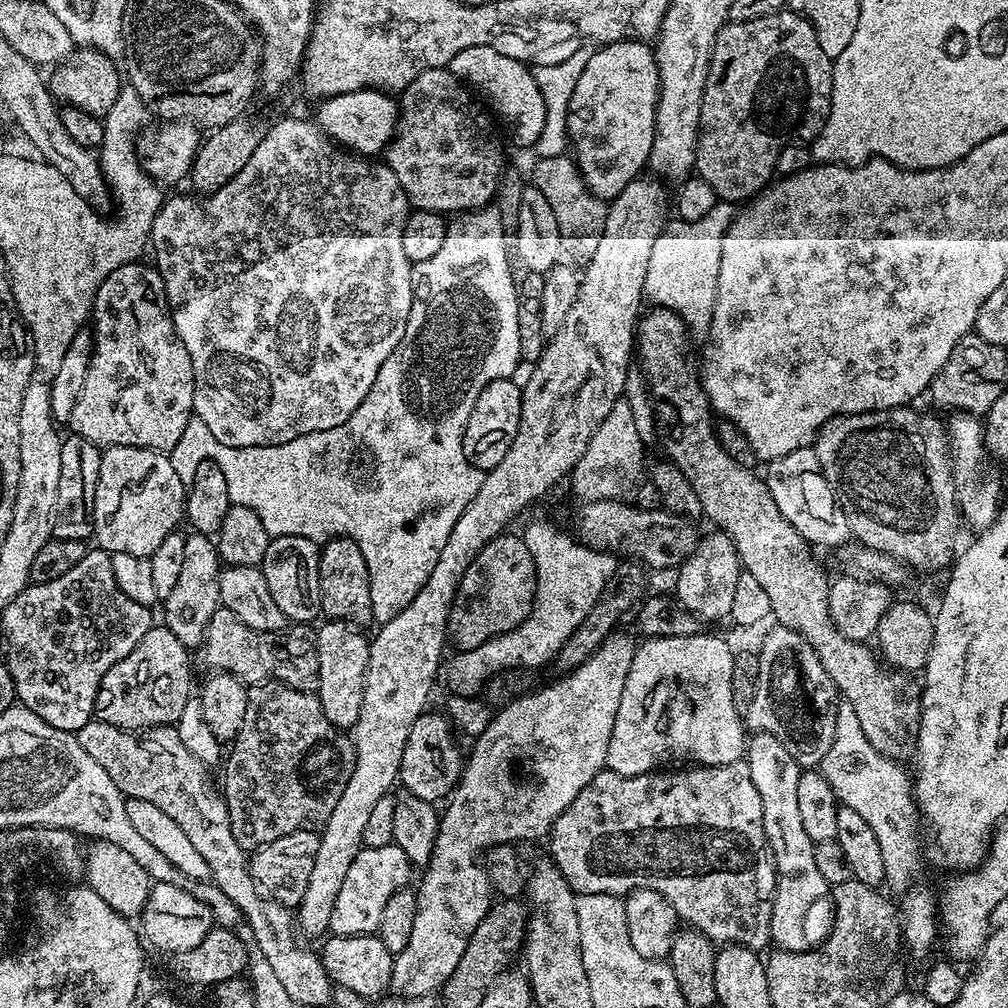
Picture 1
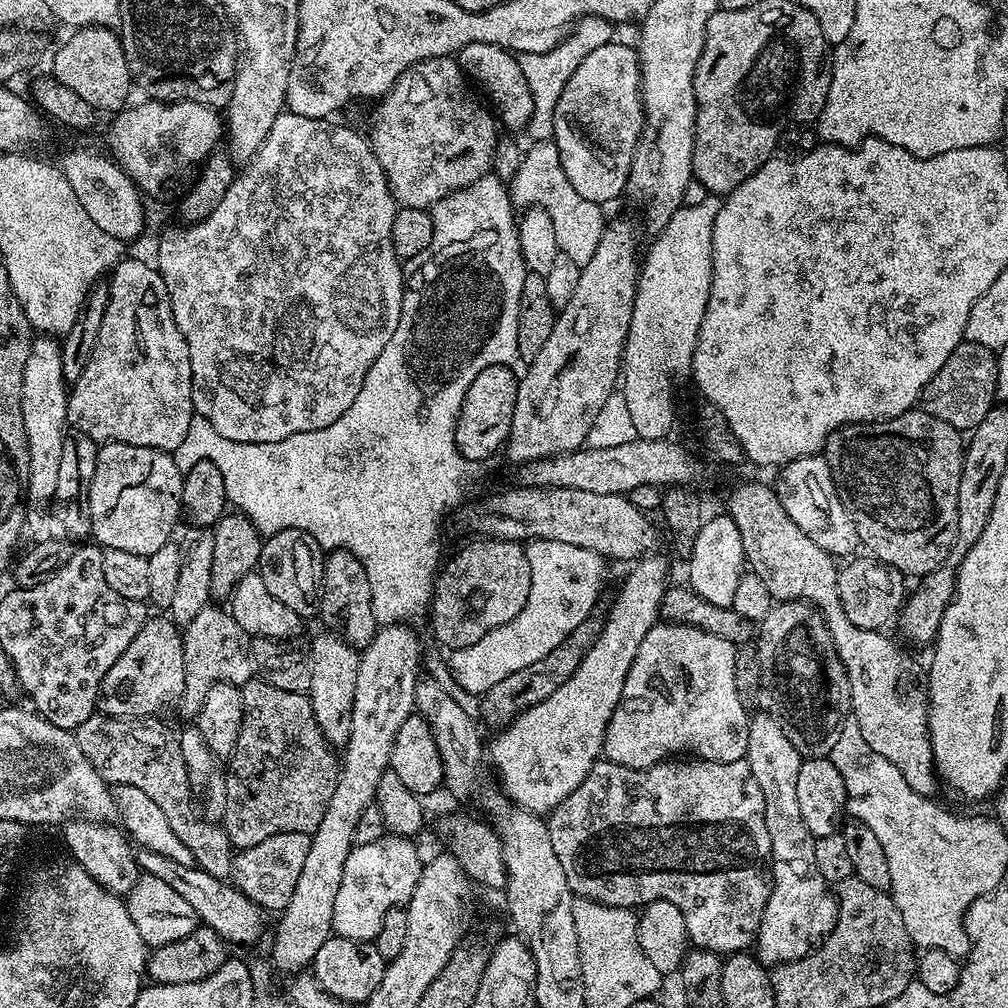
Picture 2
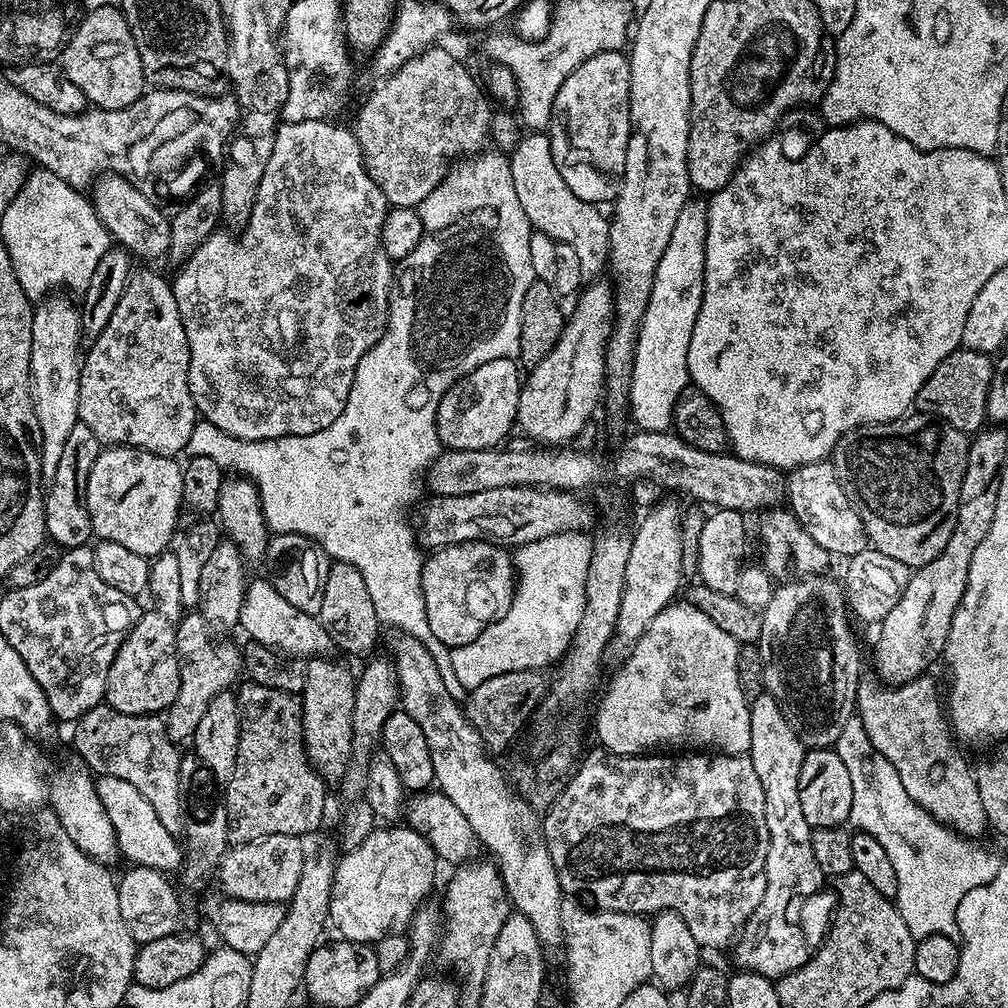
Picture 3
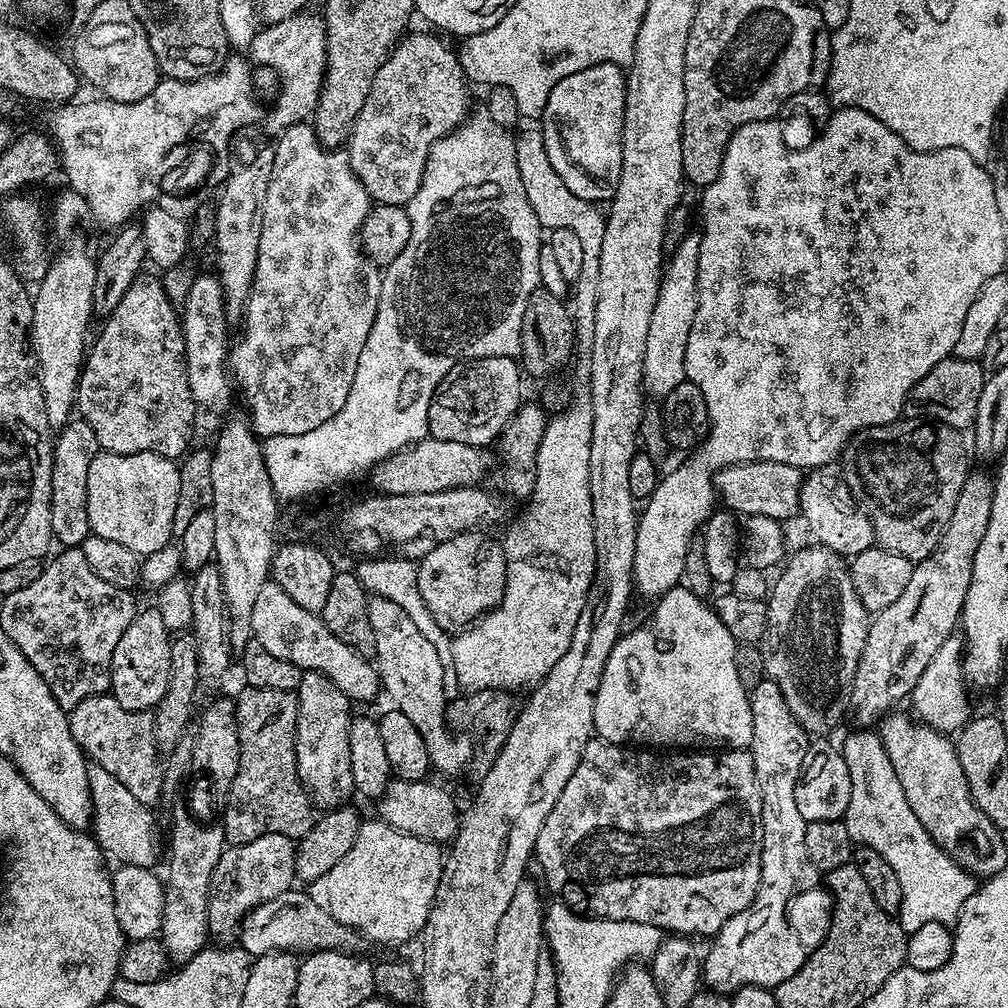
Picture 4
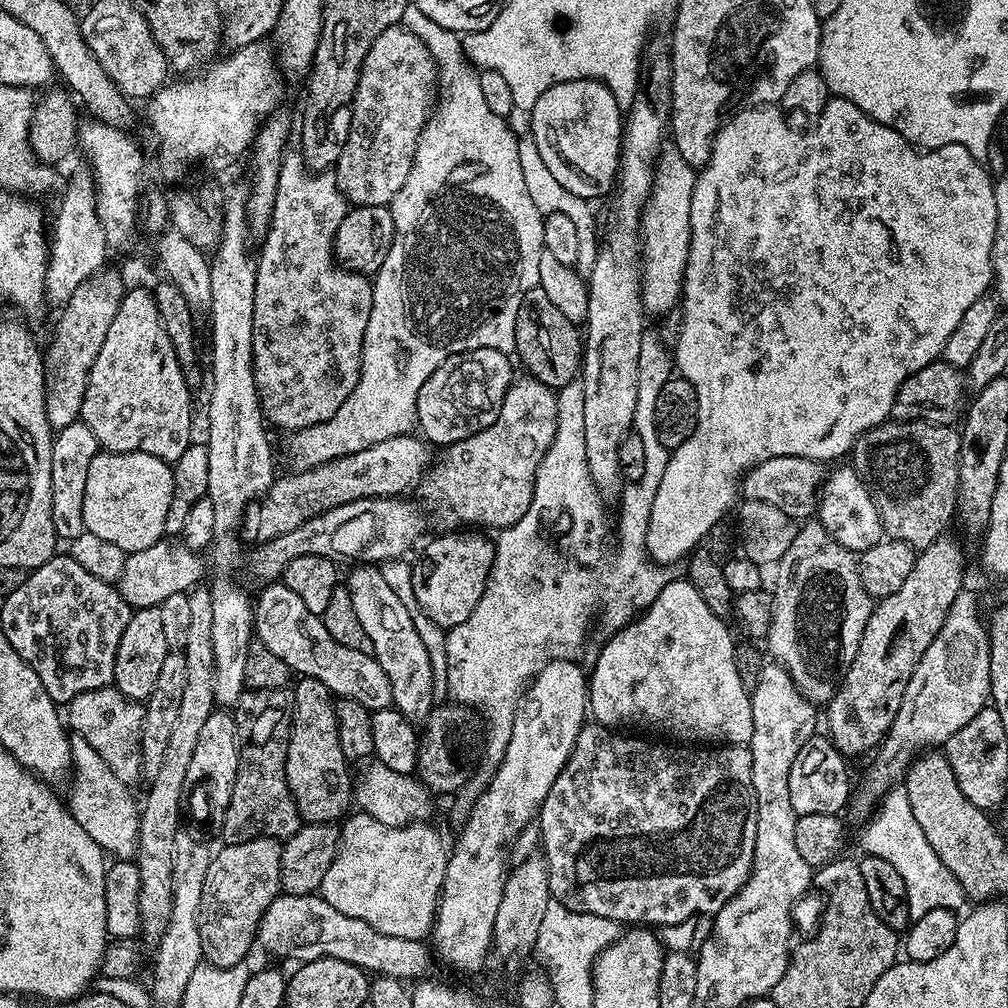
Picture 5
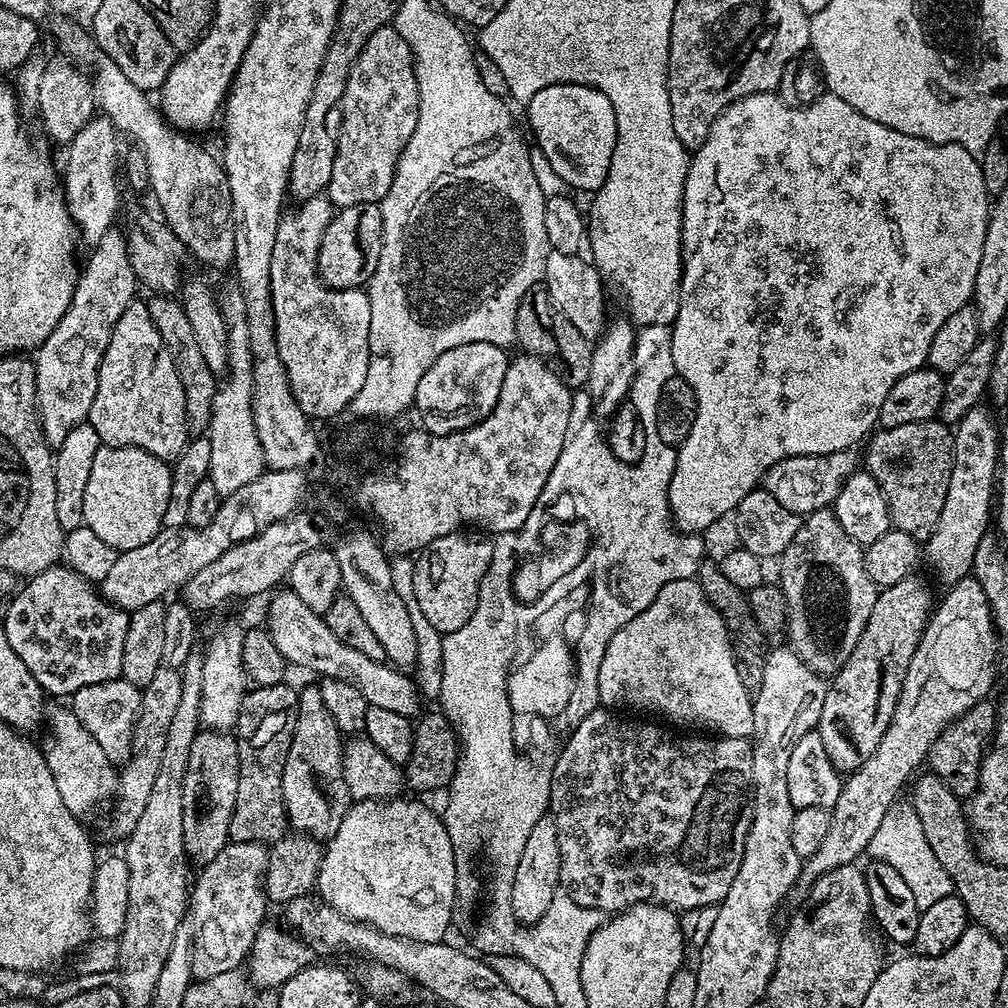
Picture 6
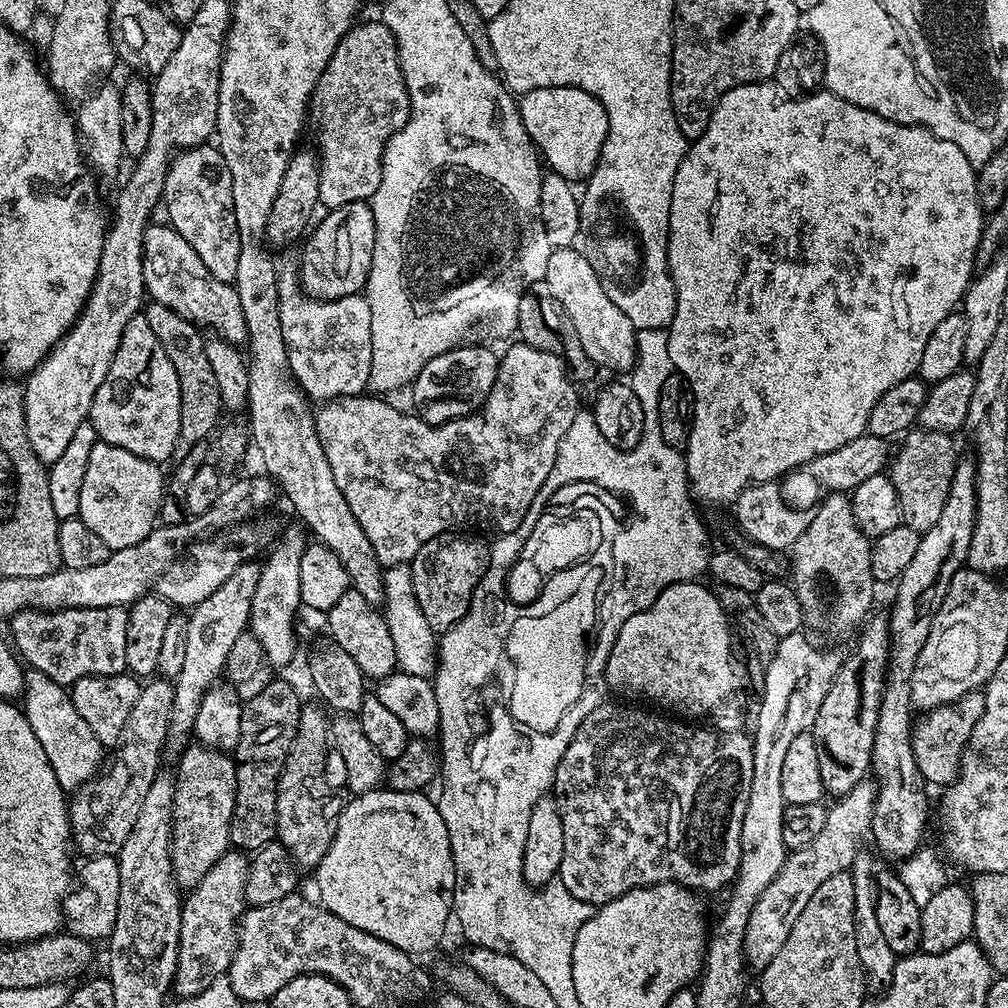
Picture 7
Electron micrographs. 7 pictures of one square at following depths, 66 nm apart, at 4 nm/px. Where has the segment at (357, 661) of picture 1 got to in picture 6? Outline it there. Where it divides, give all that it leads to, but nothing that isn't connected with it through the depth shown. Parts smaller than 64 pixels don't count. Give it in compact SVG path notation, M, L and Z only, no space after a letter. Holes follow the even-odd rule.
M319 683L308 684L304 689L301 687L296 693L294 734L290 742L290 750L286 754L286 766L282 770L282 798L289 825L297 833L317 842L327 842L334 834L338 834L338 826L342 826L342 818L346 818L350 807L346 780L343 778L343 758L342 734L334 718L330 718L330 710L326 710L326 702L322 699Z

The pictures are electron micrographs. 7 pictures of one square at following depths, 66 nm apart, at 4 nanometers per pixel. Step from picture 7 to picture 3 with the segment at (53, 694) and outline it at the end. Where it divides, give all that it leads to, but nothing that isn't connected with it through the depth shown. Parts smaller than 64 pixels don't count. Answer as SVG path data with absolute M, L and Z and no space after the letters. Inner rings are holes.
M113 776L99 777L96 780L96 789L98 798L102 806L106 806L106 814L114 826L116 847L122 856L132 860L128 862L141 868L156 868L165 874L172 874L172 871L175 873L181 867L182 848L177 837L172 836L166 826L162 826L161 819L154 812L154 806L146 802L141 791L130 786L130 782Z

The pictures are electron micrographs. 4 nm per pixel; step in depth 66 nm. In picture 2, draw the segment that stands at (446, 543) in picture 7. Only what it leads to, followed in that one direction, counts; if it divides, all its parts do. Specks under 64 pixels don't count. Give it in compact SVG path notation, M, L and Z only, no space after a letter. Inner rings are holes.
M491 538L473 539L473 544L468 544L465 548L460 548L452 557L447 557L446 563L439 569L438 575L434 581L432 589L432 598L430 601L430 613L432 612L432 632L436 635L436 640L440 644L445 644L448 650L465 648L474 642L478 642L478 638L482 638L482 634L486 634L490 630L494 630L498 626L502 626L506 622L510 622L522 610L522 606L526 606L526 598L530 598L530 562L524 553L525 545L514 540L494 540Z

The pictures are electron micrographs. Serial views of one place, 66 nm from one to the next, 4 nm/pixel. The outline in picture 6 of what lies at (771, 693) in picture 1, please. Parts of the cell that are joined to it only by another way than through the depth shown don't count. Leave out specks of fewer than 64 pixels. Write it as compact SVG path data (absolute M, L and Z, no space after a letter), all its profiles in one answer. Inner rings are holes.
M827 507L801 519L798 534L794 534L790 546L786 546L786 550L778 557L778 564L778 583L784 592L788 611L787 643L798 654L798 658L802 658L806 667L825 678L831 678L850 658L854 646L858 646L858 638L870 618L870 610L874 610L878 595L876 584L864 569L864 548L854 542L846 530L842 530L842 522L838 522L835 511Z

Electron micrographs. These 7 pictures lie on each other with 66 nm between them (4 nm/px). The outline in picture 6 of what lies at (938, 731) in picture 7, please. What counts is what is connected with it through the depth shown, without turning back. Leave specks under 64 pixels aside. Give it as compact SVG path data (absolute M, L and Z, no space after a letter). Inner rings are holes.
M991 699L979 700L966 714L952 721L947 728L938 734L938 738L930 746L926 761L931 775L942 778L942 782L955 796L967 798L977 791L980 782L980 764L984 761L984 753L989 747L992 733L996 731L998 708Z

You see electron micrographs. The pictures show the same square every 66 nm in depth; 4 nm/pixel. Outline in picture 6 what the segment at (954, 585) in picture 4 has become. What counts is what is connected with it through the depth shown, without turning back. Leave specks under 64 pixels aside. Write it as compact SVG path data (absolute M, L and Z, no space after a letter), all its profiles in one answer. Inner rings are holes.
M913 574L883 589L850 658L831 677L824 693L818 731L830 762L841 774L851 774L874 754L894 718L896 703L914 650L934 611L932 592Z

